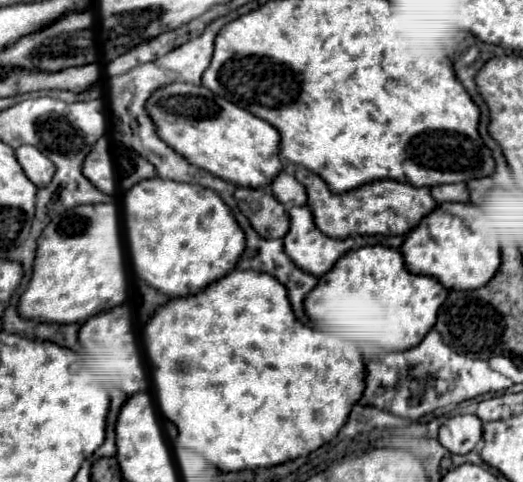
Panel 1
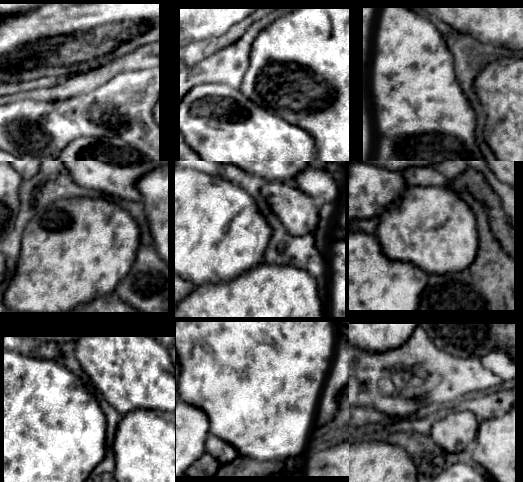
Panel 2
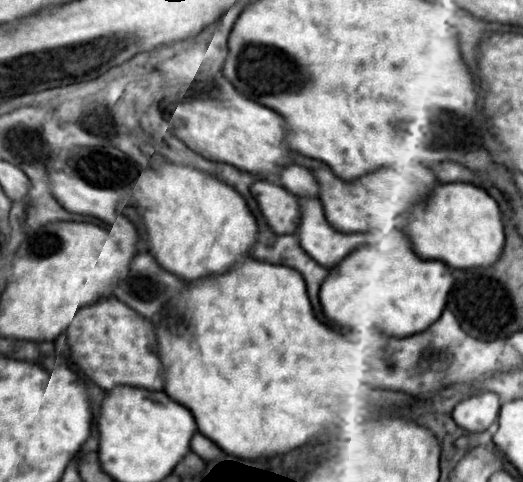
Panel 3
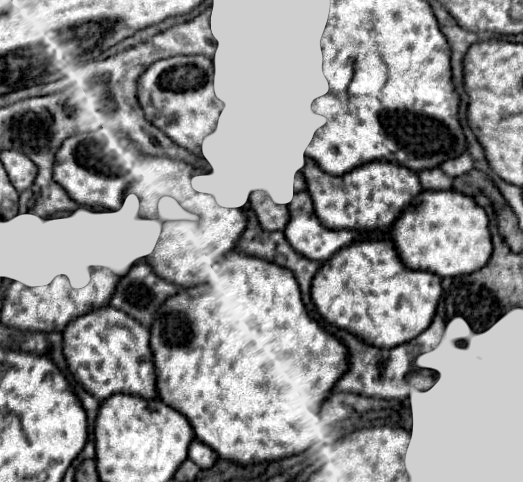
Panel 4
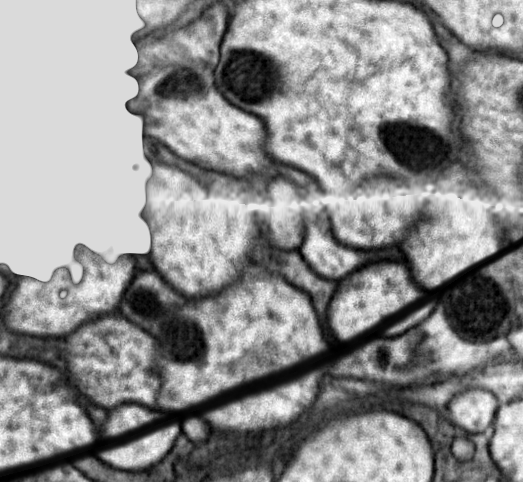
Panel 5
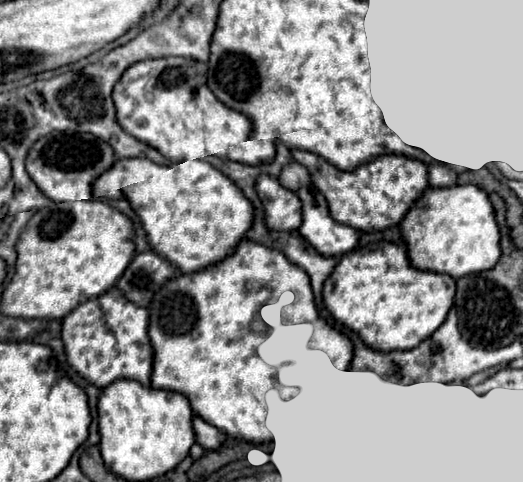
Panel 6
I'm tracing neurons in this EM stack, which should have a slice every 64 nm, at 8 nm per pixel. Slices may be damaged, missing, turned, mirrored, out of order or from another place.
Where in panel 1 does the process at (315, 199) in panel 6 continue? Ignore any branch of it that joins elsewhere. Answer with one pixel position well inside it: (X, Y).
(306, 244)

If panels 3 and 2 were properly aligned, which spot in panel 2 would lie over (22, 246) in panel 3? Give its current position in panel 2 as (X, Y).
(29, 221)

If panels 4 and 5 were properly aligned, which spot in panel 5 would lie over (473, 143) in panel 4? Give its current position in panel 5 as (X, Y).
(474, 156)

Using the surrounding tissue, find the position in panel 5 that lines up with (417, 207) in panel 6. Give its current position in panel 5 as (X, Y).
(416, 221)

